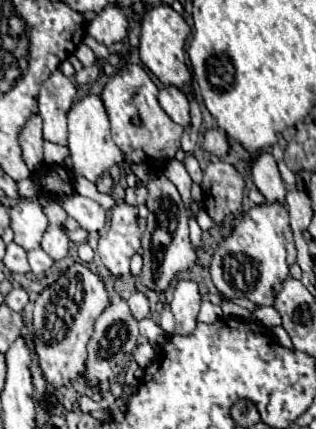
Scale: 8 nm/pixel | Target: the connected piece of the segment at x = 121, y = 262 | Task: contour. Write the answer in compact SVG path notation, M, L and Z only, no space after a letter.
M119 201L111 209L109 231L99 239L97 255L115 277L129 275L129 261L139 251L139 213L137 207Z

